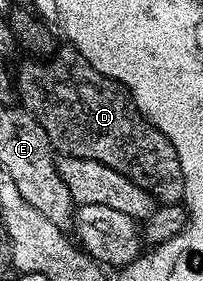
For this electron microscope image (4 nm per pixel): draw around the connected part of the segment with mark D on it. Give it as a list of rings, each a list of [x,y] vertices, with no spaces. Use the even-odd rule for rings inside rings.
[[[80,55],[73,57],[54,56],[42,63],[37,59],[29,59],[20,66],[17,74],[17,96],[20,104],[28,109],[43,131],[49,136],[49,143],[58,154],[83,159],[95,159],[95,163],[103,163],[107,167],[115,167],[119,175],[127,175],[131,183],[143,187],[153,196],[153,200],[162,205],[176,205],[184,202],[185,180],[179,163],[179,155],[167,139],[151,124],[147,118],[137,110],[129,90],[118,81],[112,81],[95,71]]]

